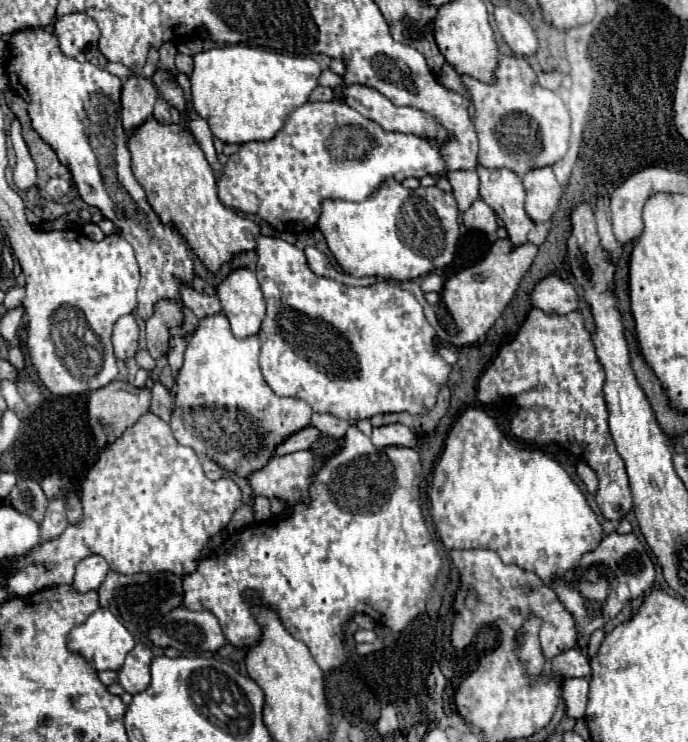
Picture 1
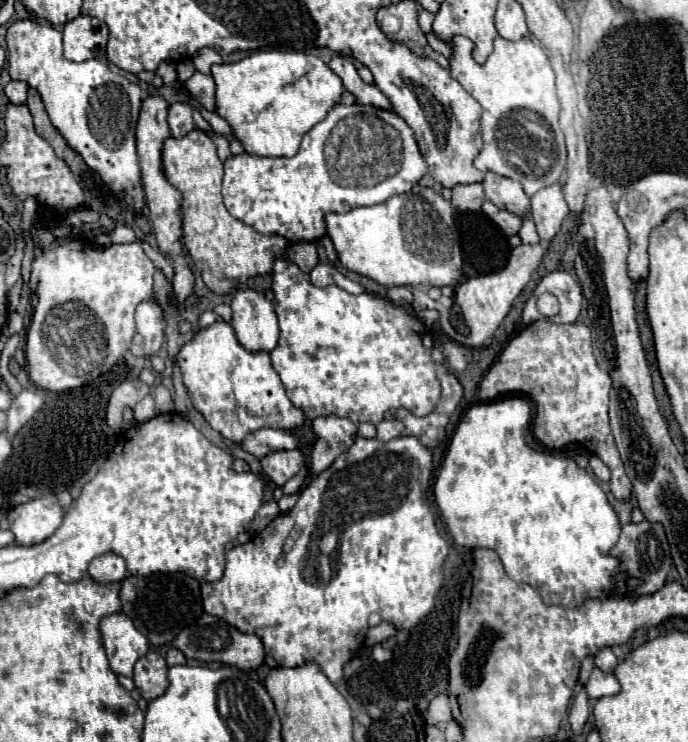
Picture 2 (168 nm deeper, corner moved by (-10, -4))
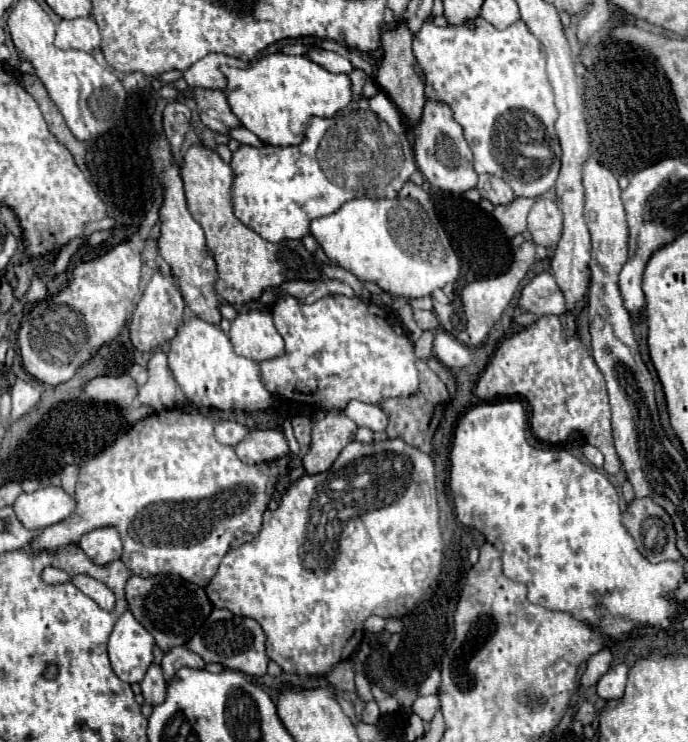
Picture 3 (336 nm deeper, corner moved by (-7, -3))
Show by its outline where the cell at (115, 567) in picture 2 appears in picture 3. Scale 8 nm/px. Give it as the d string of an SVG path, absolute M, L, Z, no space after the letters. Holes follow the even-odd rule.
M111 527L93 529L85 533L79 541L79 547L87 553L87 557L91 557L95 563L101 563L101 565L119 559L123 553L119 531Z

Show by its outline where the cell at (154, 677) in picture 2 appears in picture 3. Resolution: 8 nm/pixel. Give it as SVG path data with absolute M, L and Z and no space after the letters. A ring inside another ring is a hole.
M151 665L145 679L141 681L141 689L143 689L143 697L149 705L161 705L165 701L165 693L167 693L167 683L165 677L161 673L159 665Z

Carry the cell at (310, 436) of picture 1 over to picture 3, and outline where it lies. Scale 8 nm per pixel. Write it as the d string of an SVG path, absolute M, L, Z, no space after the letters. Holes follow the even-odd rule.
M217 421L215 423L215 439L225 445L237 445L247 435L247 427L235 421Z

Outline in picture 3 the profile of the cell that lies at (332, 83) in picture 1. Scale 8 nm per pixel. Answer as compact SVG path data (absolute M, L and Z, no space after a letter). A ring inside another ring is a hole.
M315 45L309 47L309 51L305 53L305 57L309 57L313 63L321 65L323 69L331 71L331 73L351 73L353 71L353 65L349 63L349 59L333 53L333 51L325 51L325 49L319 49Z

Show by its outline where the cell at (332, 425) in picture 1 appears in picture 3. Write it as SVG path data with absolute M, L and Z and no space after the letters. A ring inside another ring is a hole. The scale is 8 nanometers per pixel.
M331 411L327 417L315 419L311 449L303 459L307 475L327 471L343 447L355 439L355 431L357 425L339 411Z

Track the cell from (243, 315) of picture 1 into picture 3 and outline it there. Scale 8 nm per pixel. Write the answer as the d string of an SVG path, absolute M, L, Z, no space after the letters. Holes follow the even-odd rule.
M241 309L231 323L231 343L237 355L253 361L265 361L283 355L283 337L277 333L271 313Z

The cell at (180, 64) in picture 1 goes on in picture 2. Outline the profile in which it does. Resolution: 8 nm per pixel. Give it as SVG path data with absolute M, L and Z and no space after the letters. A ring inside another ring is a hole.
M194 72L190 80L186 80L186 88L188 92L198 100L202 102L208 110L214 112L214 78L210 74L202 74L202 72Z

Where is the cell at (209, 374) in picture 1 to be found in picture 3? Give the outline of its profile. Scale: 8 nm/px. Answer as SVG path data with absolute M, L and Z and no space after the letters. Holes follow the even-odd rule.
M199 317L185 321L177 329L177 335L169 341L167 367L173 373L179 389L197 407L259 411L271 405L271 393L261 383L259 365L247 357L237 355L221 327Z

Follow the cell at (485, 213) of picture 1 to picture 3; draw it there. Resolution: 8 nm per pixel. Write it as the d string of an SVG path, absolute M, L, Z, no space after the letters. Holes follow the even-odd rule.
M515 197L511 203L495 207L493 217L499 221L499 225L503 227L505 235L509 239L513 239L517 233L525 233L525 229L527 229L527 215L529 215L533 203L535 203L535 199Z

